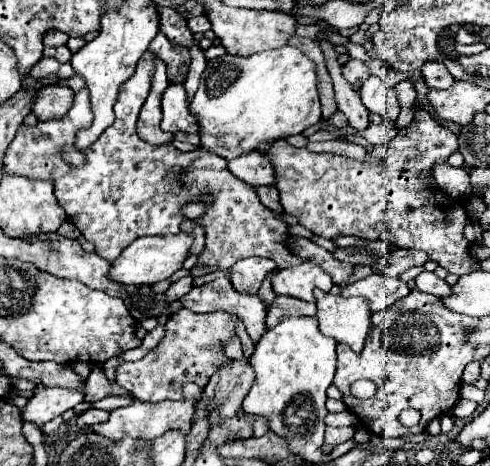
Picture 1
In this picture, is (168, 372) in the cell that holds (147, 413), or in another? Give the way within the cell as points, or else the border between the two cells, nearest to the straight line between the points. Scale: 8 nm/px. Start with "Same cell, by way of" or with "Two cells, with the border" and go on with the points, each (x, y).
Two cells, with the border (134, 400), (151, 403), (166, 400), (182, 401), (184, 400), (183, 387), (189, 383), (196, 384), (203, 391)

